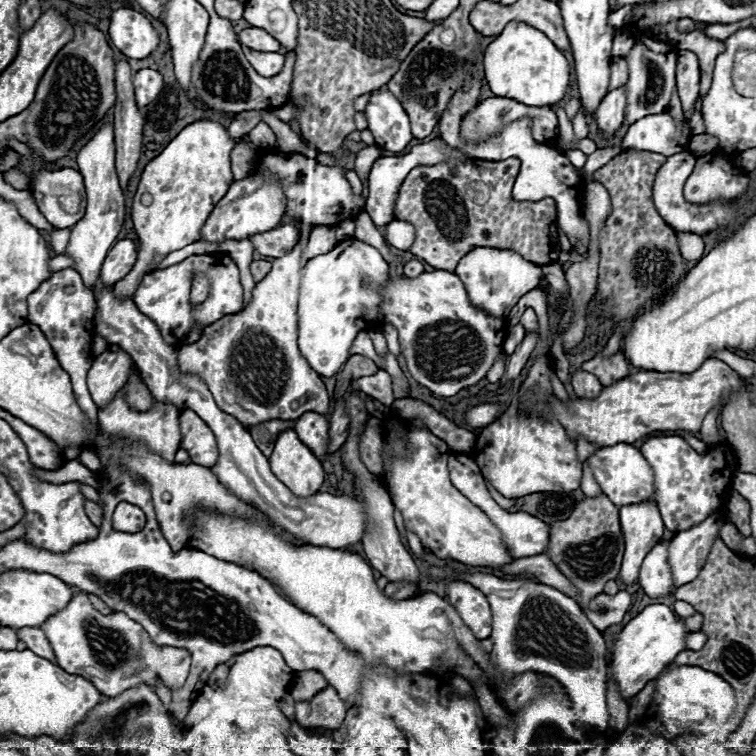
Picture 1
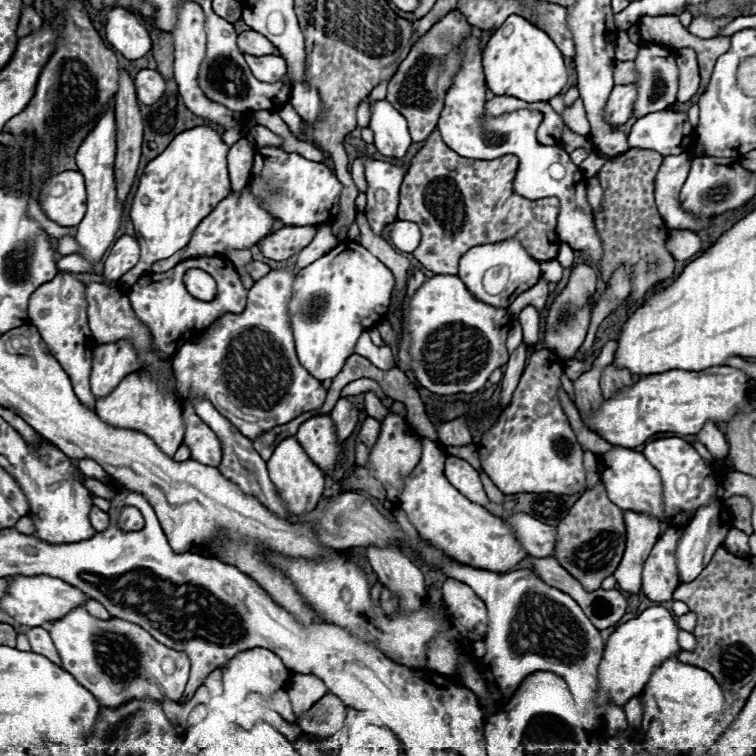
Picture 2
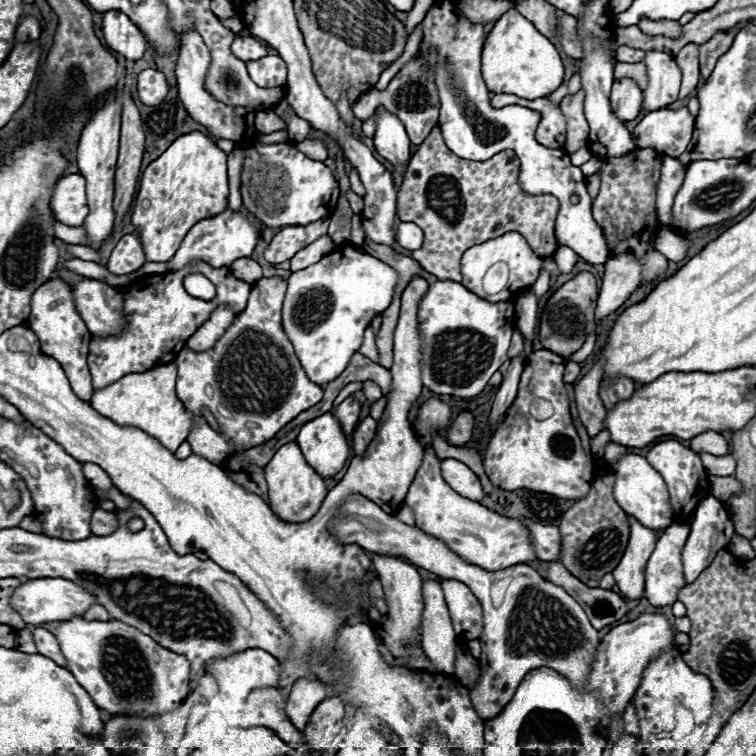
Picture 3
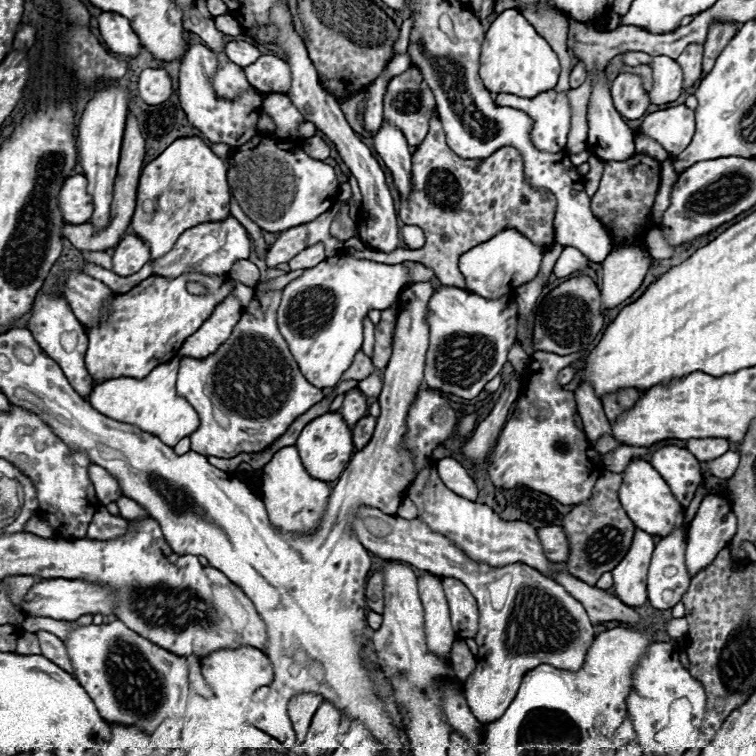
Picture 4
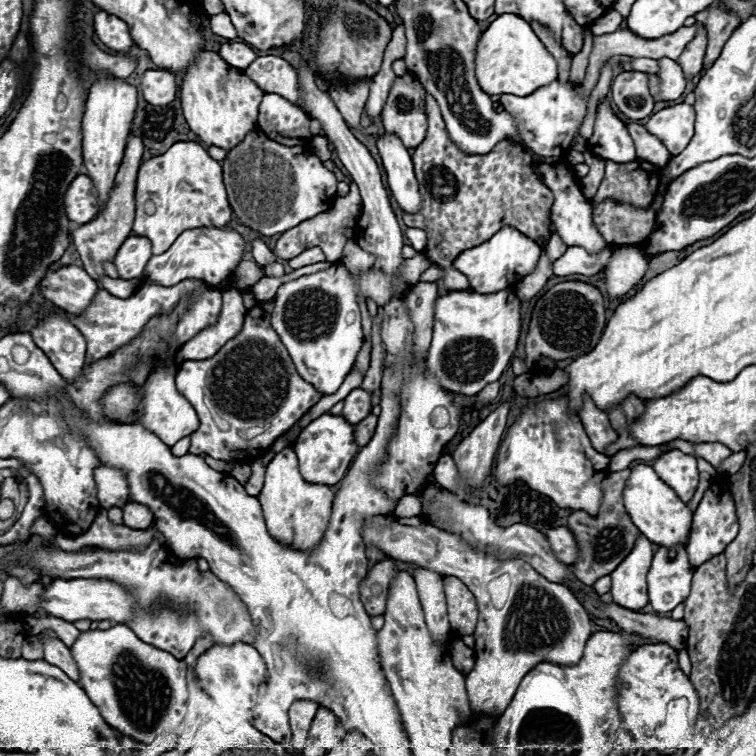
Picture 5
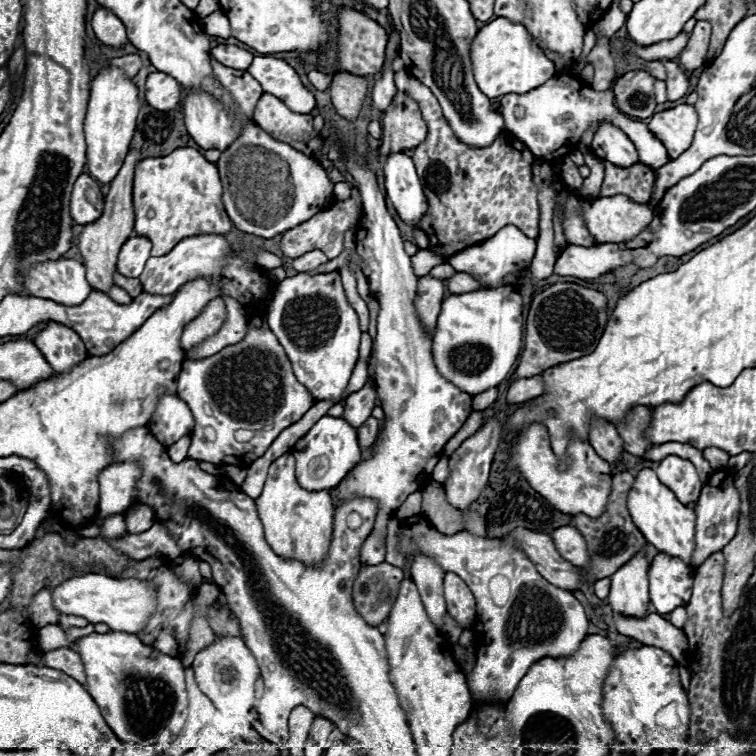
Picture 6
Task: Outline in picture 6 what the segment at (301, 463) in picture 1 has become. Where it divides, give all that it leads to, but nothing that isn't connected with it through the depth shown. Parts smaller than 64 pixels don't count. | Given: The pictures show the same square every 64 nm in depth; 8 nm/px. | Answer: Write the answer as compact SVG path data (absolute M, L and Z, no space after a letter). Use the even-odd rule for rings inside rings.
M292 452L282 454L270 464L268 478L262 494L256 498L258 516L264 524L266 542L280 556L292 556L306 564L318 564L328 552L328 540L332 538L334 504L328 490L304 490L296 480Z

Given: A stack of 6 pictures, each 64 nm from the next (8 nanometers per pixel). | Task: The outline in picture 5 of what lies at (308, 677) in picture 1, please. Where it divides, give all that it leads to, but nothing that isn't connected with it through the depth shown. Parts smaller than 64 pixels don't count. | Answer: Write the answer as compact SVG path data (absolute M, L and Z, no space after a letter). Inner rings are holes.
M297 700L289 708L289 724L292 732L294 732L294 744L292 748L296 752L300 752L300 748L306 744L308 740L308 730L318 710L319 705L310 700Z

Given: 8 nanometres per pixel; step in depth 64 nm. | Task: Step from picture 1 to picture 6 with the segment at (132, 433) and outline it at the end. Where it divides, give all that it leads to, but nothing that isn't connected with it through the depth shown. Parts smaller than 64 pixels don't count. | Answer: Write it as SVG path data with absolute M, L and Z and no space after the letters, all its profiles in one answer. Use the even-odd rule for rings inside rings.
M164 392L148 420L148 428L164 446L170 446L194 430L194 416L178 394Z

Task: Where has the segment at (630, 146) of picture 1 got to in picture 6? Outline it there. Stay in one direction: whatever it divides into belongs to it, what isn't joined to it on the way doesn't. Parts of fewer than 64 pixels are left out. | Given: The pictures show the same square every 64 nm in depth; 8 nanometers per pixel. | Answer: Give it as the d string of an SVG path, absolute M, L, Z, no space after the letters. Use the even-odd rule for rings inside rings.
M680 104L676 108L656 112L648 128L650 132L656 134L658 140L662 140L662 144L668 150L668 156L676 158L680 156L680 152L688 148L688 144L692 144L696 124L698 124L698 114L694 106Z

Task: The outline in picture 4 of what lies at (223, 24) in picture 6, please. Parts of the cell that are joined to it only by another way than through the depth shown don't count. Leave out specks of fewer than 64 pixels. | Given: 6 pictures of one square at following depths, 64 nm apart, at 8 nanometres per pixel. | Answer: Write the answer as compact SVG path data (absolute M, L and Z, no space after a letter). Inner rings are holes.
M226 14L226 16L216 16L214 22L216 22L216 28L220 28L220 30L222 30L224 34L228 34L228 36L238 36L238 34L242 32L240 24L238 24L236 18L230 16L230 14Z

